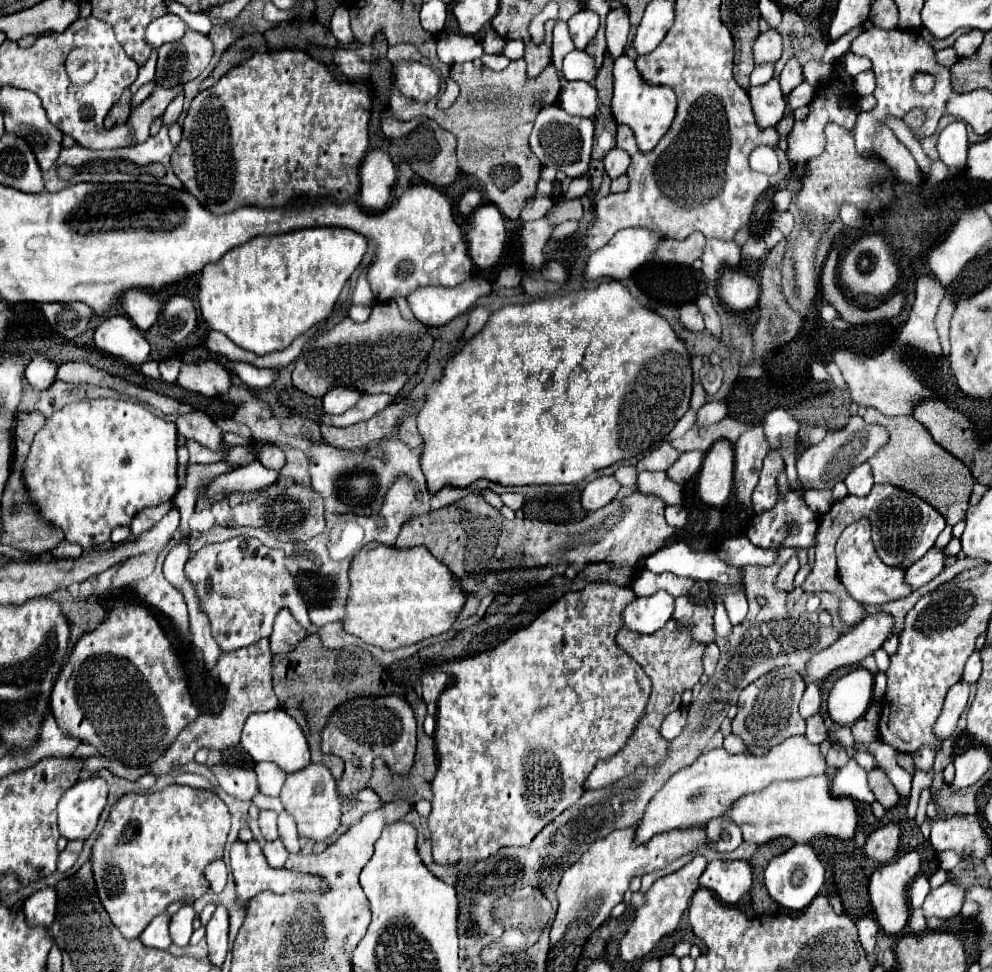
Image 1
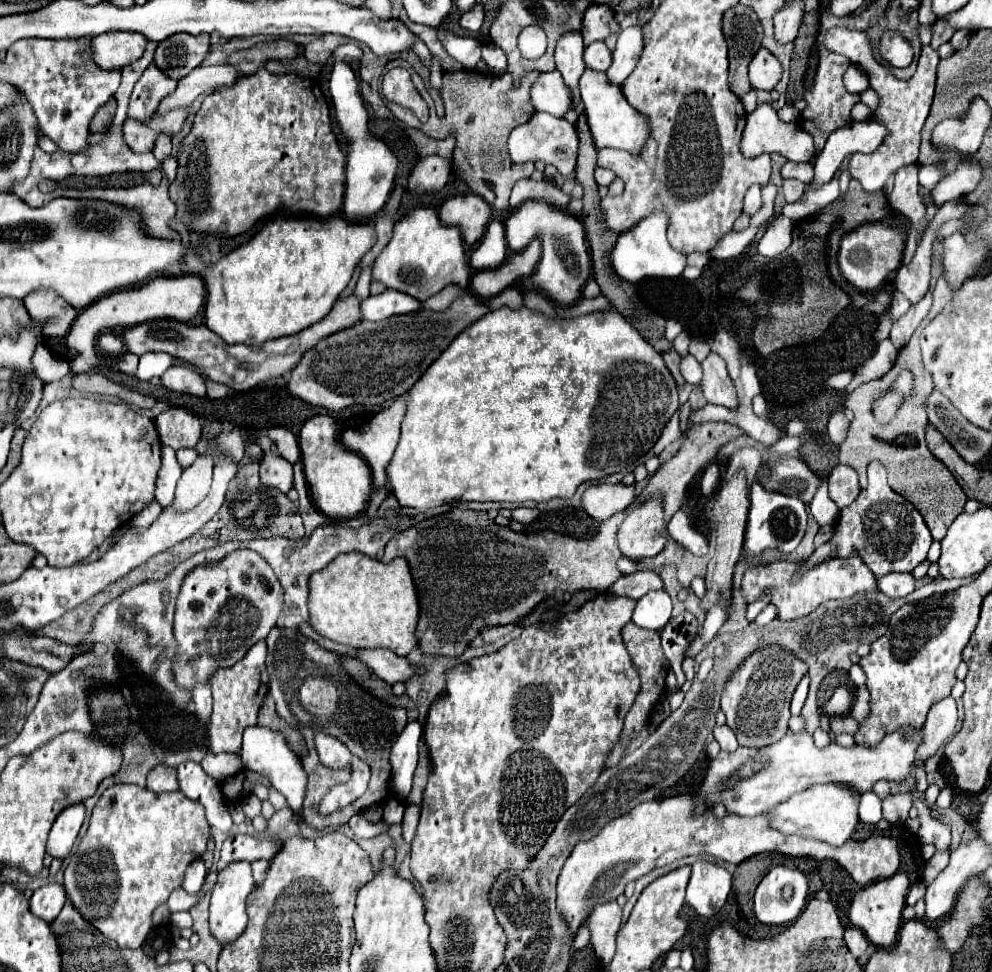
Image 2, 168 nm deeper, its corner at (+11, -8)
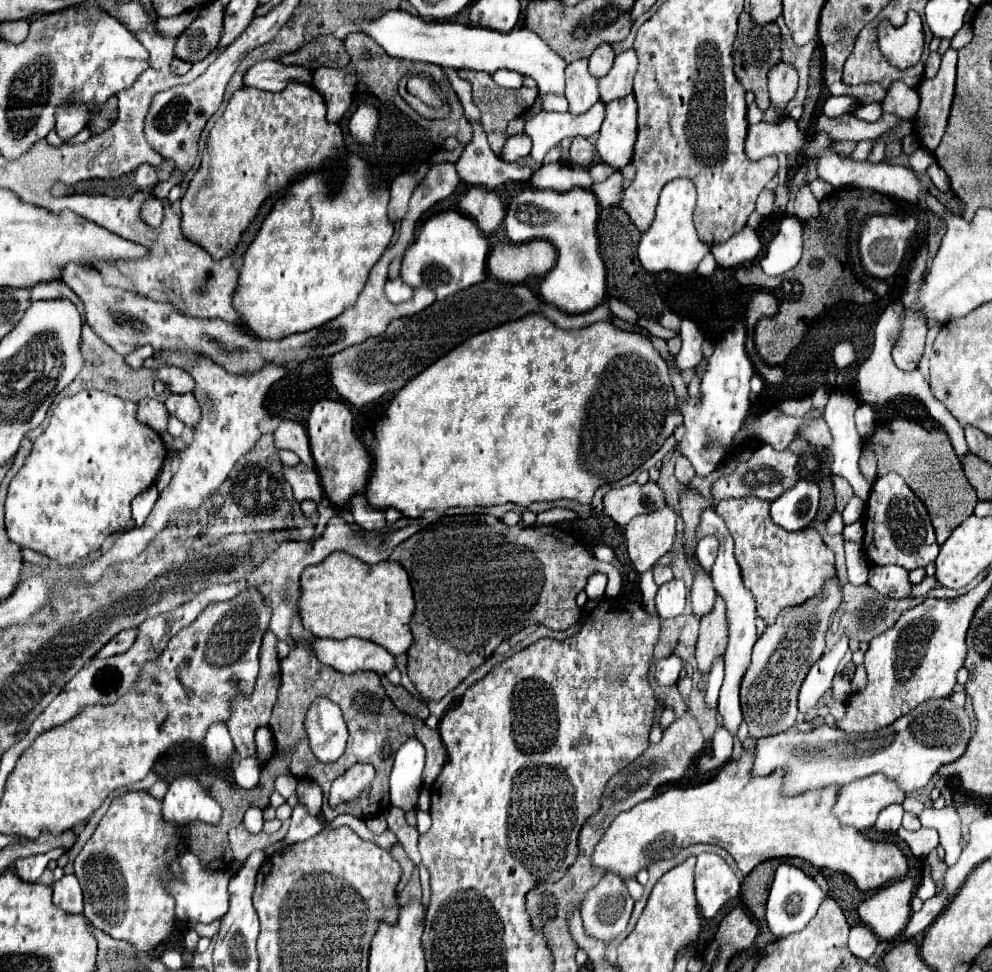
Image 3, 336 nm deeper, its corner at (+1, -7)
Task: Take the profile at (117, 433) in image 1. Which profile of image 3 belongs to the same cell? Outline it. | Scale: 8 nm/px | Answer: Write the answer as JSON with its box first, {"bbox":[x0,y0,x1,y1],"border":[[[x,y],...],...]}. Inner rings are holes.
{"bbox":[5,389,165,565],"border":[[[97,389],[79,391],[77,395],[63,399],[55,407],[47,429],[43,431],[43,435],[39,435],[33,441],[31,455],[27,457],[27,461],[19,469],[19,473],[11,479],[9,489],[7,489],[7,501],[5,501],[5,527],[7,527],[7,535],[19,547],[27,547],[27,549],[33,549],[37,553],[49,555],[51,561],[53,561],[53,565],[73,565],[73,563],[89,557],[91,553],[99,551],[99,547],[103,545],[103,541],[107,537],[117,535],[117,533],[121,533],[121,531],[127,529],[127,525],[131,521],[131,501],[157,481],[157,475],[159,475],[159,471],[163,467],[163,461],[165,461],[165,445],[161,441],[161,435],[157,431],[153,431],[149,425],[145,425],[145,423],[141,423],[137,419],[137,403],[135,401],[125,401],[125,399],[117,397],[117,395],[111,395],[111,393],[105,393],[105,391],[97,391]]]}

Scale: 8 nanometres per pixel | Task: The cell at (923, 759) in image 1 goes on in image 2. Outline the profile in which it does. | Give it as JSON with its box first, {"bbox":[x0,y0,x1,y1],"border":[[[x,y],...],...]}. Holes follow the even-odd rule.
{"bbox":[915,698,957,792],"border":[[[943,698],[933,704],[933,708],[927,714],[927,722],[923,726],[923,744],[917,750],[917,766],[915,766],[915,778],[917,778],[917,790],[925,792],[929,786],[923,762],[935,754],[939,746],[943,746],[949,736],[953,734],[957,724],[957,704],[955,700]]]}

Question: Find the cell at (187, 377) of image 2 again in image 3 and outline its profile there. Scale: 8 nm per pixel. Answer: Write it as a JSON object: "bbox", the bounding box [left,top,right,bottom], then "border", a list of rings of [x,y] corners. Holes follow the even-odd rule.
{"bbox":[155,365,195,395],"border":[[[159,365],[157,371],[155,371],[155,375],[157,375],[161,381],[165,381],[167,389],[169,389],[171,393],[181,393],[181,395],[183,395],[183,393],[193,393],[193,391],[195,391],[195,379],[193,379],[187,371],[179,369],[179,367]]]}

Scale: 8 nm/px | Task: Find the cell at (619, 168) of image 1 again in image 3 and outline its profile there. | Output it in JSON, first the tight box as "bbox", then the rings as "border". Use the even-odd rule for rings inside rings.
{"bbox":[591,171,623,207],"border":[[[615,171],[603,183],[593,185],[591,191],[597,197],[601,207],[605,207],[605,205],[619,205],[619,199],[621,199],[621,193],[623,193],[623,175],[619,171]]]}

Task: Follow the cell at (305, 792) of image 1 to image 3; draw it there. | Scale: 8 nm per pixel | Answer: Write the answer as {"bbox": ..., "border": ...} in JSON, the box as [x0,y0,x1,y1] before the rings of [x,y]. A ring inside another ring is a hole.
{"bbox":[275,775,295,799],"border":[[[287,775],[279,777],[279,779],[275,781],[275,789],[277,789],[277,793],[281,793],[285,799],[289,799],[289,797],[295,793],[295,781],[293,781],[293,777],[287,777]]]}

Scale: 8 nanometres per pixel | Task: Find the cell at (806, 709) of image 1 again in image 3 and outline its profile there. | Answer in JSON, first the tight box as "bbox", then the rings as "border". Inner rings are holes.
{"bbox":[799,637,849,713],"border":[[[843,637],[831,651],[823,653],[823,657],[809,669],[809,673],[801,685],[801,691],[799,691],[799,711],[801,713],[809,713],[815,707],[815,703],[819,701],[819,697],[831,687],[835,669],[847,649],[849,649],[847,637]]]}

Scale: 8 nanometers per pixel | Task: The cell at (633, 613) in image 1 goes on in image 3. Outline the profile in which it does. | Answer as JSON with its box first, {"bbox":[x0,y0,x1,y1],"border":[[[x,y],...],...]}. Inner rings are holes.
{"bbox":[655,579,687,619],"border":[[[673,579],[665,585],[659,587],[657,597],[655,597],[655,607],[659,617],[663,619],[671,619],[683,613],[685,607],[685,597],[687,597],[687,589],[685,583],[679,579]]]}

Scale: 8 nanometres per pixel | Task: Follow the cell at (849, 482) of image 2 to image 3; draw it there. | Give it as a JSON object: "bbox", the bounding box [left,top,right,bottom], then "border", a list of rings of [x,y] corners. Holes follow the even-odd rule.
{"bbox":[833,477,853,511],"border":[[[833,477],[833,487],[835,487],[835,499],[837,499],[835,509],[843,511],[845,505],[849,503],[849,499],[853,497],[853,489],[843,477]]]}

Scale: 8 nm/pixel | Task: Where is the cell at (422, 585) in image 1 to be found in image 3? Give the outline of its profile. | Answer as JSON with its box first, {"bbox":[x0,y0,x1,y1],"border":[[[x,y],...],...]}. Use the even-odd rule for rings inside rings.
{"bbox":[301,553,415,655],"border":[[[331,553],[323,563],[307,567],[301,575],[303,627],[317,637],[347,639],[361,637],[383,645],[393,655],[403,655],[415,643],[409,621],[415,611],[415,599],[409,575],[397,561],[367,565],[347,553]]]}

